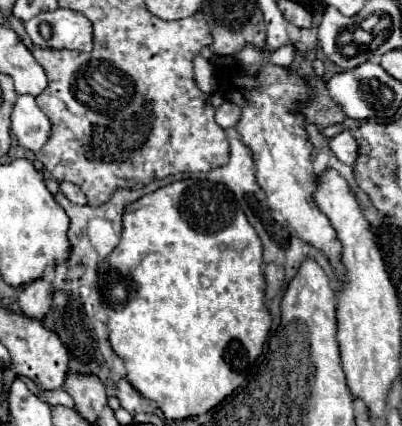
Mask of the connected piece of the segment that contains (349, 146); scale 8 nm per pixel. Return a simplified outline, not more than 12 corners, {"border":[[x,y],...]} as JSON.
{"border":[[351,131],[339,133],[327,145],[339,161],[355,165],[359,147]]}

